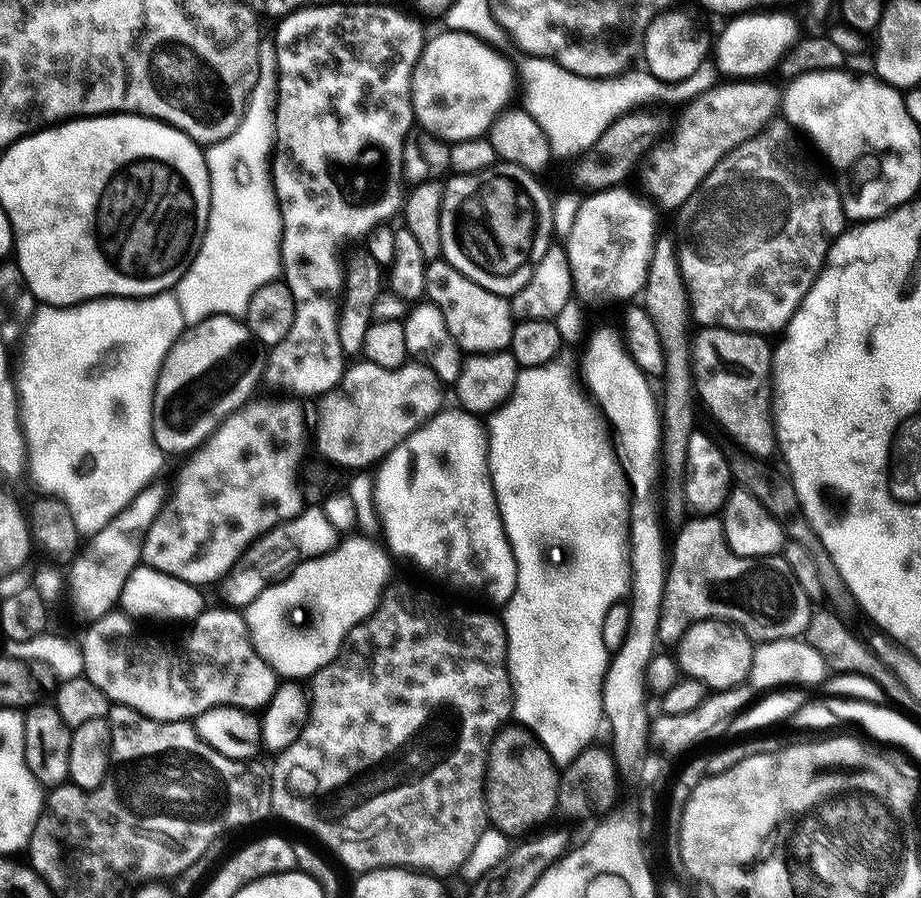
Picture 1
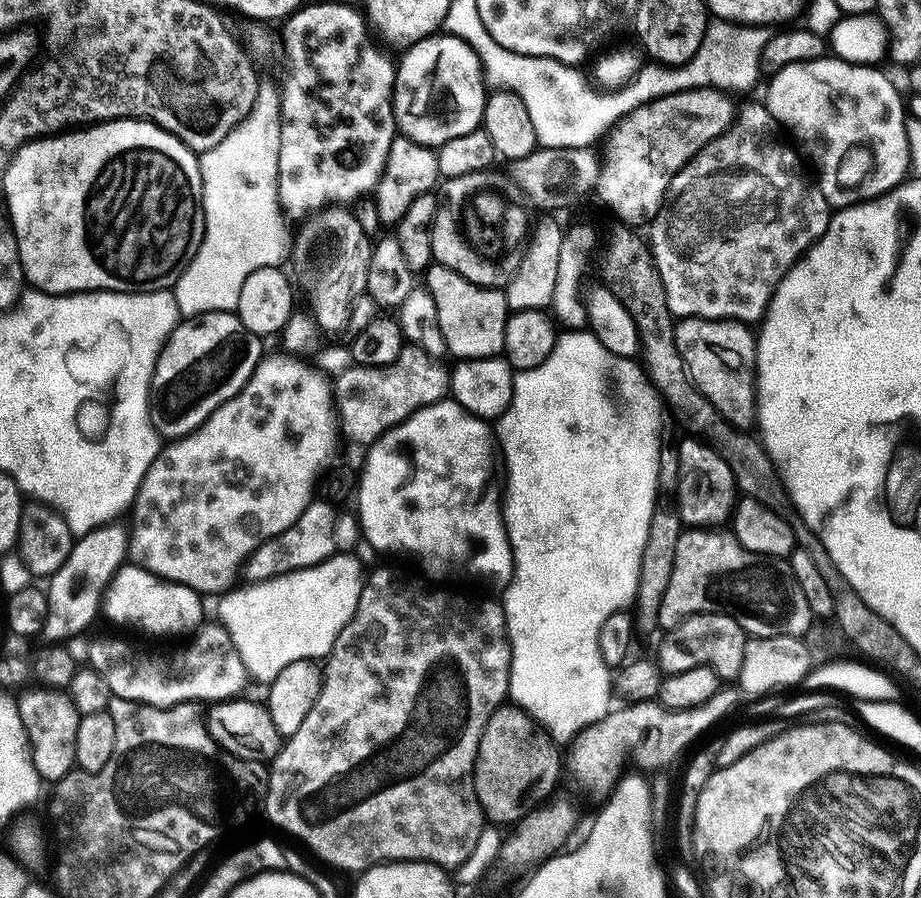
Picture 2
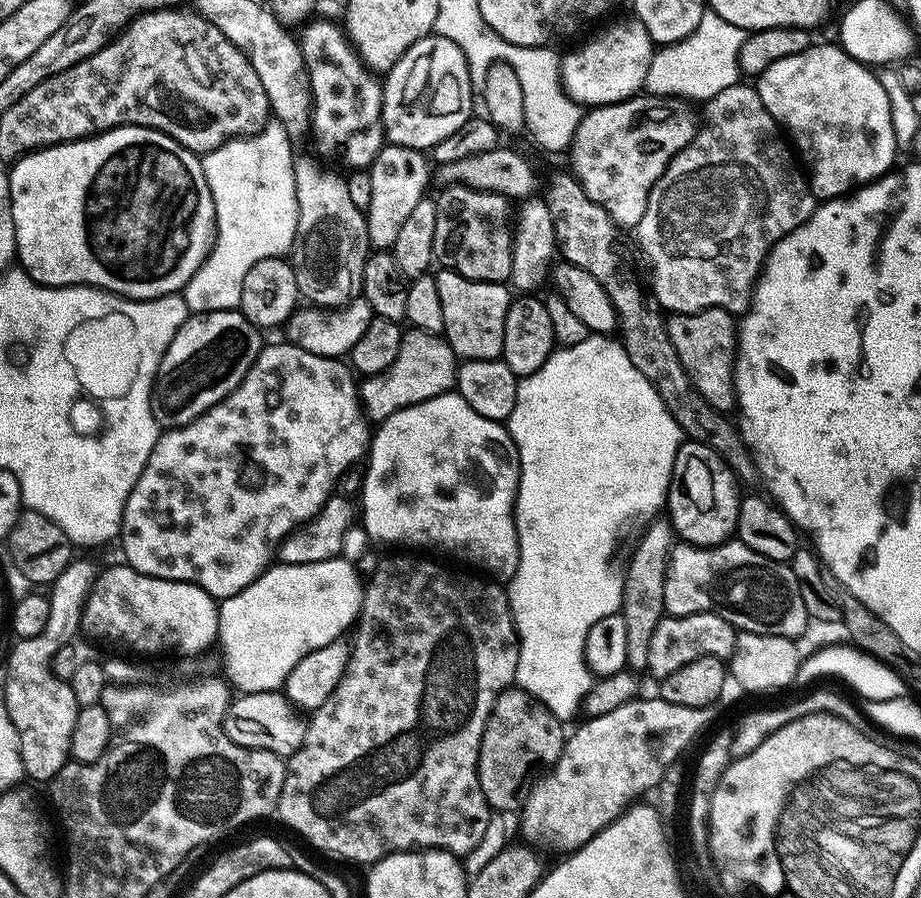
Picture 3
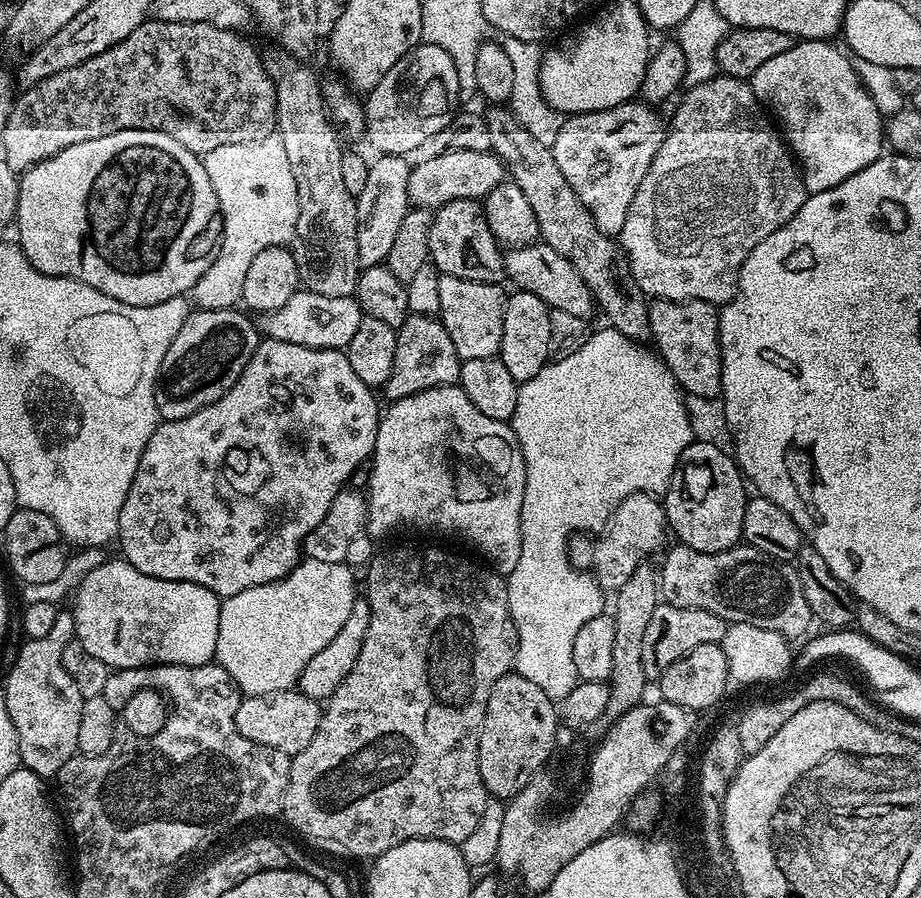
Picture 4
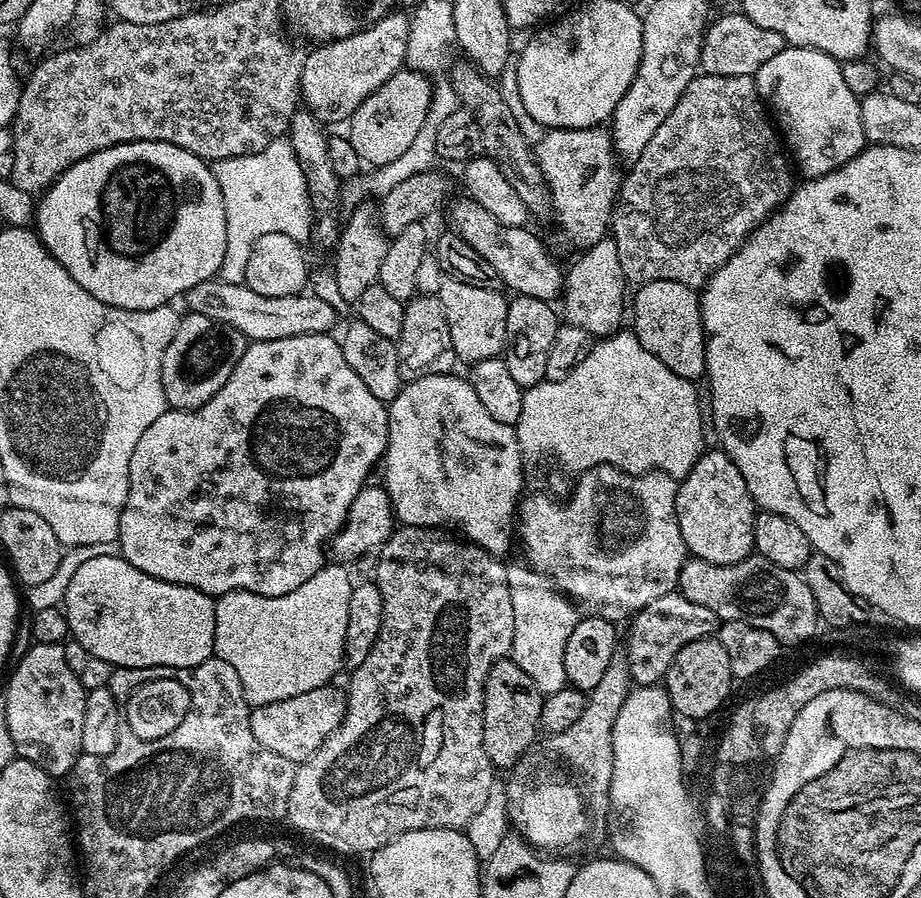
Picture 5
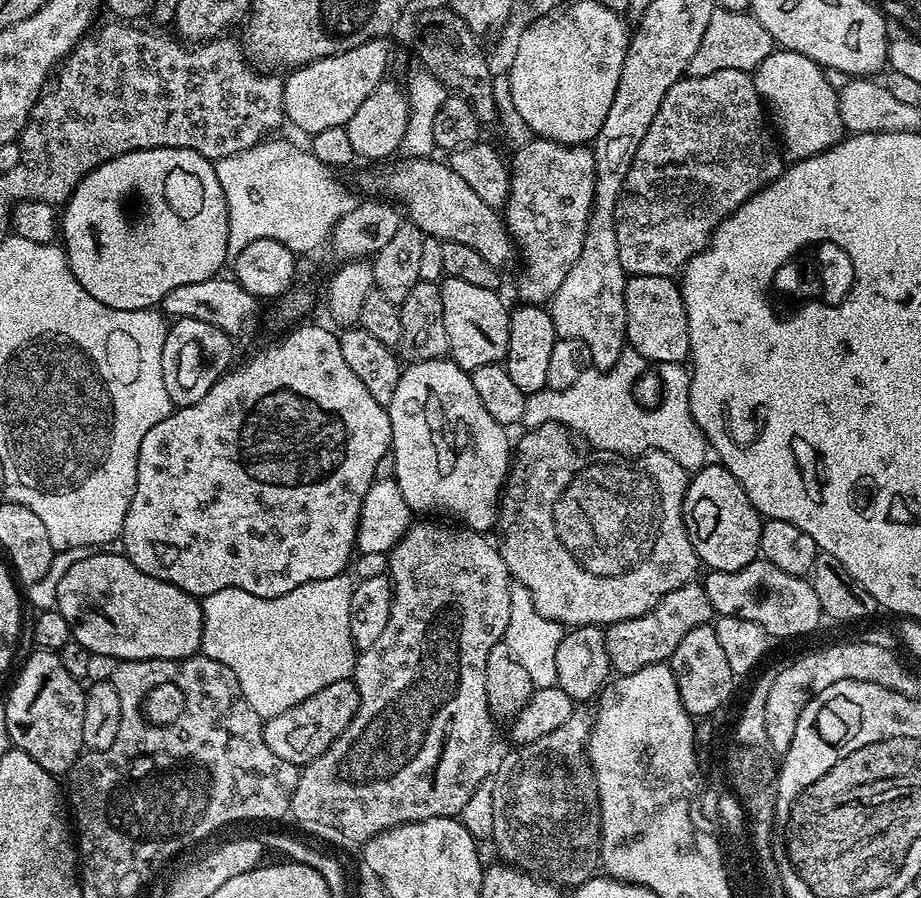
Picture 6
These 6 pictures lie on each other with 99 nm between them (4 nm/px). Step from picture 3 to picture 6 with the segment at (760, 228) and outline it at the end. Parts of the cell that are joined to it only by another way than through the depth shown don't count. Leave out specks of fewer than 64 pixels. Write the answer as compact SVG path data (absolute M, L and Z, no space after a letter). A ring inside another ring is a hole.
M718 70L718 74L706 74L705 76L685 75L670 88L666 98L662 100L658 114L654 116L654 122L650 122L650 130L646 132L646 138L642 138L642 146L638 146L638 154L634 154L630 174L626 174L624 188L620 191L620 200L616 203L618 258L622 262L625 273L628 276L675 277L692 256L697 256L708 247L716 227L734 210L738 210L738 206L745 204L755 192L767 186L771 180L777 180L785 167L786 160L782 155L781 145L778 143L773 129L766 123L765 105L760 99L760 91L756 89L756 81L749 73L742 70Z

